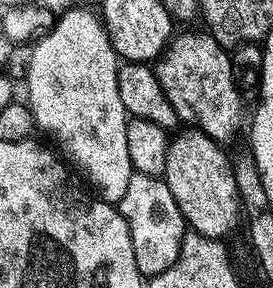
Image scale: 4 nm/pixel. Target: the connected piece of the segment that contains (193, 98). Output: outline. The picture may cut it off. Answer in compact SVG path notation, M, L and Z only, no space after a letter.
M206 31L176 35L162 56L154 61L153 67L155 76L184 125L220 142L233 139L242 128L244 131L245 96L235 82L228 49L217 43Z

